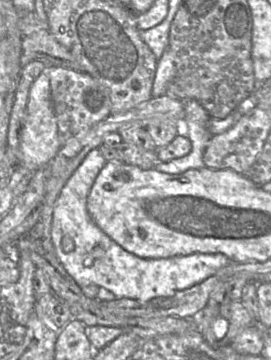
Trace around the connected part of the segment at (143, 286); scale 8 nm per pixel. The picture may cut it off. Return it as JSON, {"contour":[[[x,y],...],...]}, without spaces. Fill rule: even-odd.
{"contour":[[[99,149],[91,150],[64,184],[52,210],[50,240],[54,252],[67,274],[78,286],[96,285],[112,292],[116,298],[129,298],[140,302],[148,302],[154,298],[171,297],[178,291],[188,289],[201,283],[208,277],[214,275],[218,270],[231,263],[231,261],[221,253],[193,253],[169,258],[146,259],[123,249],[93,222],[87,210],[87,199],[90,190],[96,177],[106,163],[107,160],[103,157]],[[64,237],[70,237],[74,241],[75,248],[70,252],[65,252],[62,248]]]}

